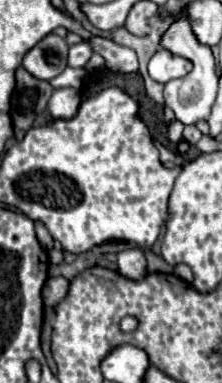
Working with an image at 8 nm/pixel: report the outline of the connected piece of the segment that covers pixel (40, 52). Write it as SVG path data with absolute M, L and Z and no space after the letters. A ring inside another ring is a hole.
M47 34L25 56L23 68L39 80L51 80L67 68L67 42L57 34Z

